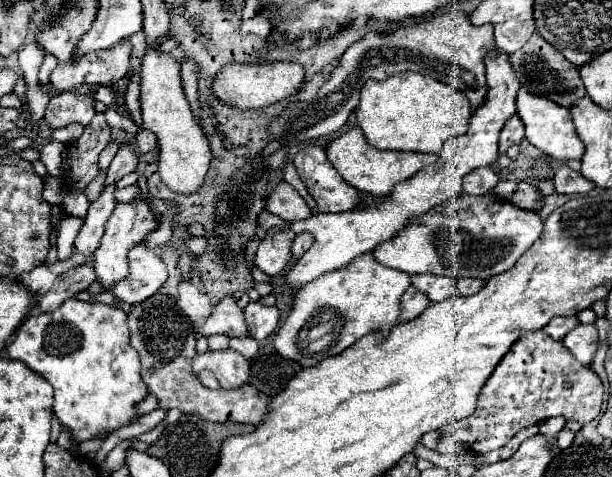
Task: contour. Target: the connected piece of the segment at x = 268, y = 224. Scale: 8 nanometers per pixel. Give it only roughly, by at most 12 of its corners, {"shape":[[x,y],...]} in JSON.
{"shape":[[259,214],[259,226],[265,230],[273,226],[289,226],[285,220],[269,214]]}

